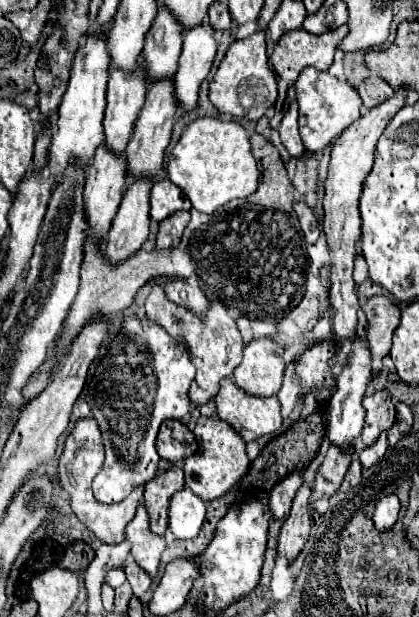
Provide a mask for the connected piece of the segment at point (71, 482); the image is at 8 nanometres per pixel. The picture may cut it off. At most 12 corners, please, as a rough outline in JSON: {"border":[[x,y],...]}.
{"border":[[92,418],[68,434],[58,478],[78,520],[104,544],[124,540],[142,488],[102,504],[92,480],[104,466]]}

